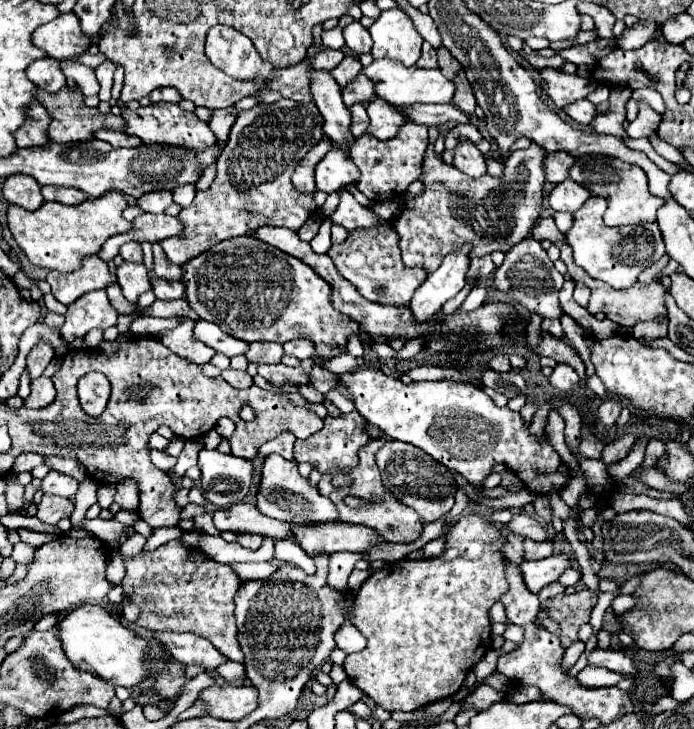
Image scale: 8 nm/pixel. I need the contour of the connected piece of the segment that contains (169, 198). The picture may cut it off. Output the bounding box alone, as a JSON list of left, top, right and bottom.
[137,190,173,214]

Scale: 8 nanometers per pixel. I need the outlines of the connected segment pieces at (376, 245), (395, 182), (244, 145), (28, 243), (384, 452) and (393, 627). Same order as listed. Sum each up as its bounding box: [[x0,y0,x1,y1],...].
[[327,222,427,306],[351,122,427,202],[161,100,323,264],[7,192,133,272],[377,440,457,522],[345,514,509,712]]

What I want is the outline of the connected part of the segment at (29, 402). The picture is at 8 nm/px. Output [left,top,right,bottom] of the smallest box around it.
[25,376,55,408]

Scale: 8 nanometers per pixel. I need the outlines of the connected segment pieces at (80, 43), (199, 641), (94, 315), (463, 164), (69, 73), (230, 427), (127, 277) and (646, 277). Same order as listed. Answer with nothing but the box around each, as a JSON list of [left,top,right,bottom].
[[33,12,91,62],[153,632,227,668],[61,290,117,342],[453,140,487,178],[61,60,99,96],[215,416,235,438],[117,262,151,304],[638,254,670,283]]

